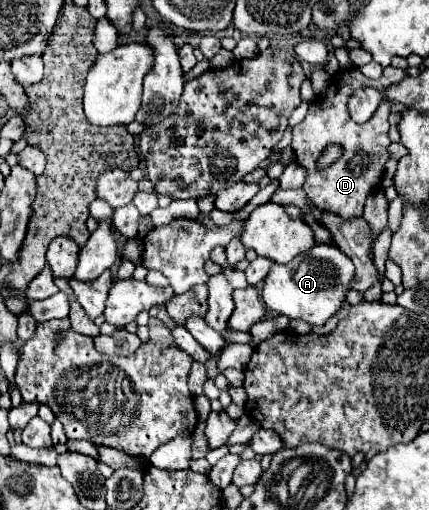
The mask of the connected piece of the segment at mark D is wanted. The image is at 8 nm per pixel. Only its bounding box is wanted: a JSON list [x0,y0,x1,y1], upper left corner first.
[290,67,406,219]

